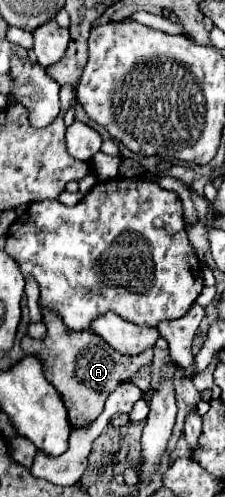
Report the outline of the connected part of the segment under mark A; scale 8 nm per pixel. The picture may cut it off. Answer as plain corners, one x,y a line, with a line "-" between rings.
43,307
41,309
43,323
47,327
47,335
41,341
21,343
27,355
37,355
43,363
43,373
47,381
61,393
63,403
69,411
69,421
73,427
87,427
95,421
105,407
105,399
113,393
127,377
131,377
139,367
151,365
153,349
147,349
139,355
121,355
109,343
105,343
93,331
73,331
65,327
57,311

